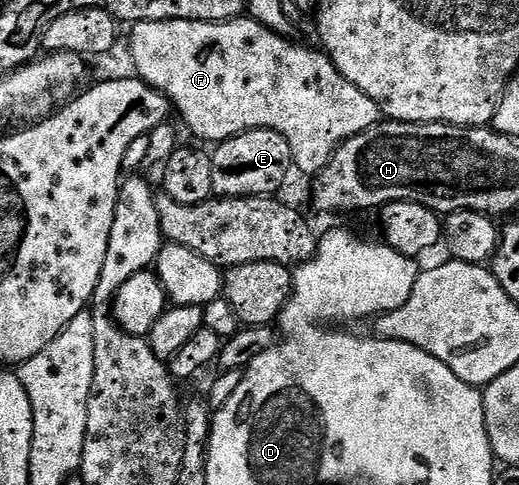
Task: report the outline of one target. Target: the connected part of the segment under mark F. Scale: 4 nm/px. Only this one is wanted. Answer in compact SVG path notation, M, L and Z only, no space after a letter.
M249 18L217 20L216 22L208 22L207 20L139 20L131 28L134 29L130 32L130 56L134 59L135 70L138 71L135 72L137 79L142 80L149 88L154 88L165 94L170 99L176 116L179 116L190 127L192 135L199 136L202 140L221 142L257 128L276 130L276 134L285 138L292 150L294 168L297 171L307 172L307 177L313 178L318 175L320 170L324 170L324 166L328 166L332 154L344 141L364 130L373 128L375 124L379 123L380 113L376 102L372 102L372 98L368 98L368 94L364 94L364 90L352 86L352 82L348 82L348 78L344 78L344 74L340 74L340 70L336 70L336 66L325 51L313 52L312 49L305 48L302 44L290 44L294 42L285 36L276 35L272 30L268 30L255 20Z

